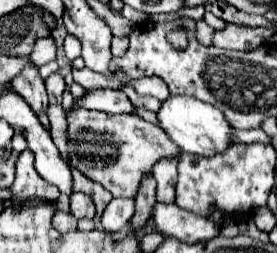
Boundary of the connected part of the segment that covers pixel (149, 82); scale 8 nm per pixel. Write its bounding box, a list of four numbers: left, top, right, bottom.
[130,77,170,101]

